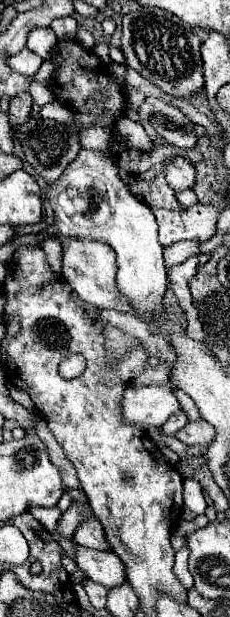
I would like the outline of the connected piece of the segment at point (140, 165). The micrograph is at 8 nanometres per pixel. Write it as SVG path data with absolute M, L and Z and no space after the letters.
M108 122L104 128L112 132L112 142L110 142L108 156L110 156L112 162L116 164L118 174L120 174L120 178L124 180L124 184L128 186L128 190L130 190L140 202L148 204L150 208L166 208L166 210L172 210L172 212L182 212L184 206L176 200L174 190L172 190L172 188L168 186L168 182L166 182L166 166L164 166L164 162L166 162L168 158L172 158L172 156L190 156L192 162L200 162L200 160L202 160L202 152L196 150L196 148L192 148L192 150L178 150L178 148L174 148L174 146L160 144L160 146L154 146L154 148L150 150L150 154L148 154L148 152L142 152L142 150L128 148L124 142L120 142L118 134L114 132L116 122L114 122L114 124Z

